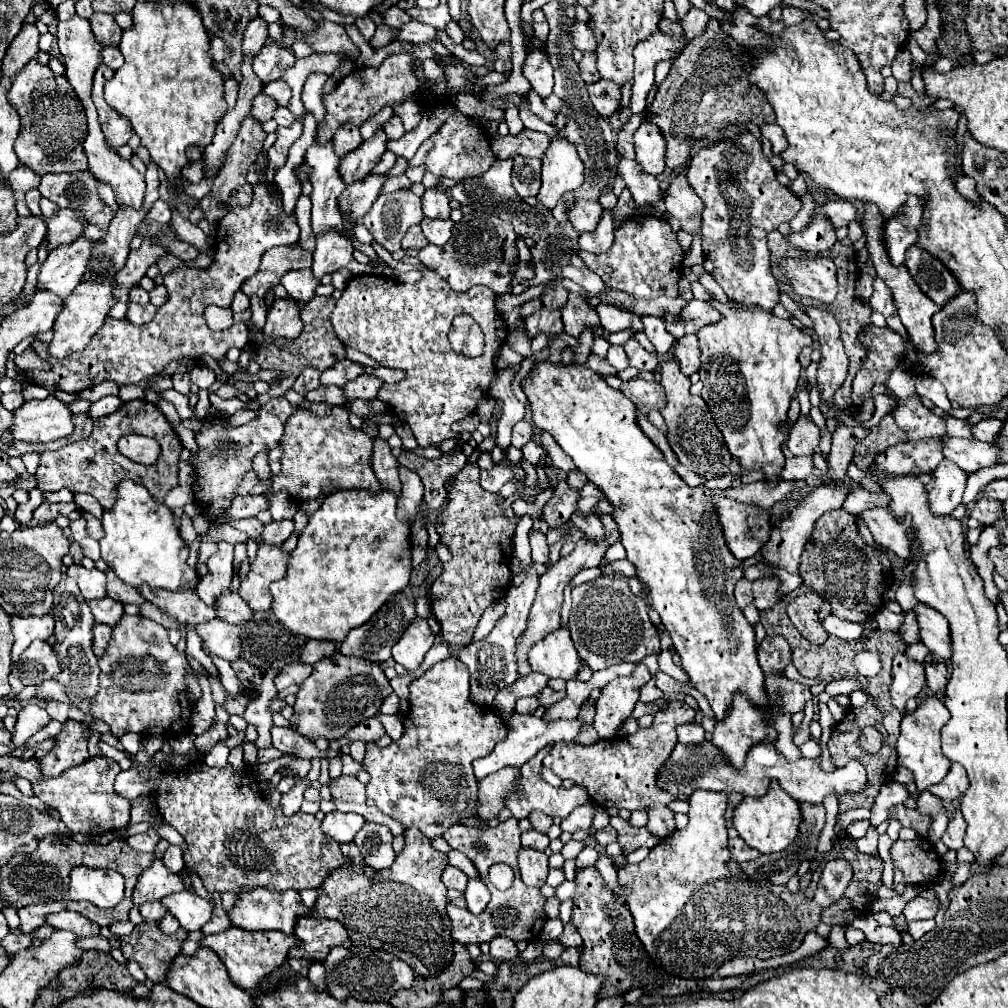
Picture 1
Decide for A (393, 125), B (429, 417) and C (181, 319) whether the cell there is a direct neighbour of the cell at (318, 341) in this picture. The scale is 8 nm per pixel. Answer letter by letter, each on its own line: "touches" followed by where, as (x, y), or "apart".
A: apart
B: touches (332, 327)
C: touches (247, 332)

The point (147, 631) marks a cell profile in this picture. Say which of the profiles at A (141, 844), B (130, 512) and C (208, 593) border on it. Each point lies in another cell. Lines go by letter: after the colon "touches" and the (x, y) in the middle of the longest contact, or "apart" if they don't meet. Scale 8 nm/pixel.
A: apart
B: apart
C: apart

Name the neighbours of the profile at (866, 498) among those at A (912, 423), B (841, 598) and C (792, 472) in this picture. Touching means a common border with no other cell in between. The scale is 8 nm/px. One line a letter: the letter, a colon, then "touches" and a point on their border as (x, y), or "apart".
A: apart
B: touches (848, 513)
C: apart

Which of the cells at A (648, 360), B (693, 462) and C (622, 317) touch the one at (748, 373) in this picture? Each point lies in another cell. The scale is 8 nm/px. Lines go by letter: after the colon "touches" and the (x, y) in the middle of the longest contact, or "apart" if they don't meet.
A: apart
B: touches (717, 425)
C: apart

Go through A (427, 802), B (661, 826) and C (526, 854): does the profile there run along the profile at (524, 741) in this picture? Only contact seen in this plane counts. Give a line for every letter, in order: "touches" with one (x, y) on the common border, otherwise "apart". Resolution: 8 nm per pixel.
A: touches (488, 753)
B: touches (562, 742)
C: apart

